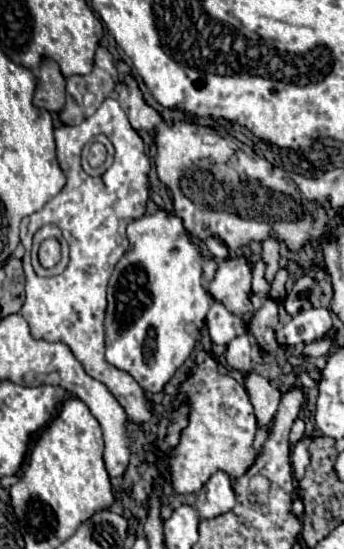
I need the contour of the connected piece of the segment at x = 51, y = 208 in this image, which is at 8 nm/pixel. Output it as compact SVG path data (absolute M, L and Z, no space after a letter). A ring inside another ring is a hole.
M106 98L100 108L90 116L86 118L82 124L78 126L60 126L56 128L54 132L54 138L56 138L56 152L58 152L58 162L60 162L60 168L62 172L66 174L68 182L66 186L60 190L58 196L54 196L40 212L34 212L30 216L26 216L20 224L20 240L26 248L26 254L22 258L24 262L24 272L26 272L26 300L24 300L24 306L22 306L22 316L28 320L30 324L30 330L36 338L36 328L38 328L38 338L42 340L50 340L50 342L64 342L70 346L70 350L74 352L74 356L78 358L78 362L82 364L82 368L86 370L88 376L92 376L94 380L102 382L110 392L112 396L120 402L120 406L124 408L126 412L126 418L128 422L132 424L142 424L142 422L148 422L152 418L151 404L146 400L144 396L144 390L140 388L140 384L124 370L118 370L116 366L108 364L106 358L104 358L104 350L106 350L106 330L104 330L104 314L106 314L106 286L108 286L108 278L116 266L116 262L124 256L124 252L128 250L128 238L126 238L126 226L144 216L146 214L146 202L148 202L148 174L150 174L150 158L146 154L146 148L144 148L144 140L138 136L138 132L130 126L128 118L126 118L126 112L120 108L118 100L116 98ZM98 134L104 134L110 138L110 142L114 144L116 148L116 154L114 154L114 162L112 166L102 174L102 178L92 178L92 176L86 176L82 166L80 166L80 152L82 152L82 146L98 136ZM44 224L56 224L68 246L72 248L72 260L68 264L68 268L64 270L64 274L60 276L52 276L52 278L40 278L34 274L32 270L32 264L30 264L30 246L32 246L32 236L36 234L36 230L40 230Z

